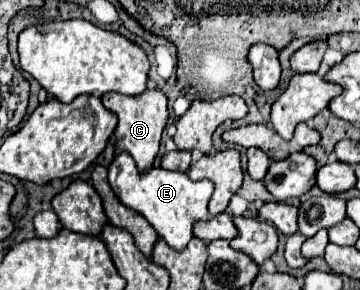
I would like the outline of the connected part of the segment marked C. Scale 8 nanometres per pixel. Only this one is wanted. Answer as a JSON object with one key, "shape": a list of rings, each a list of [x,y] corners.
{"shape":[[[147,88],[145,92],[141,92],[139,96],[123,96],[123,94],[115,94],[115,92],[107,92],[107,96],[103,96],[103,106],[111,112],[117,114],[119,124],[117,124],[117,150],[125,150],[133,156],[133,160],[137,162],[137,168],[141,172],[145,172],[147,168],[153,166],[153,158],[159,152],[159,142],[161,142],[161,134],[163,128],[167,124],[169,112],[167,112],[167,96],[161,88]]]}

